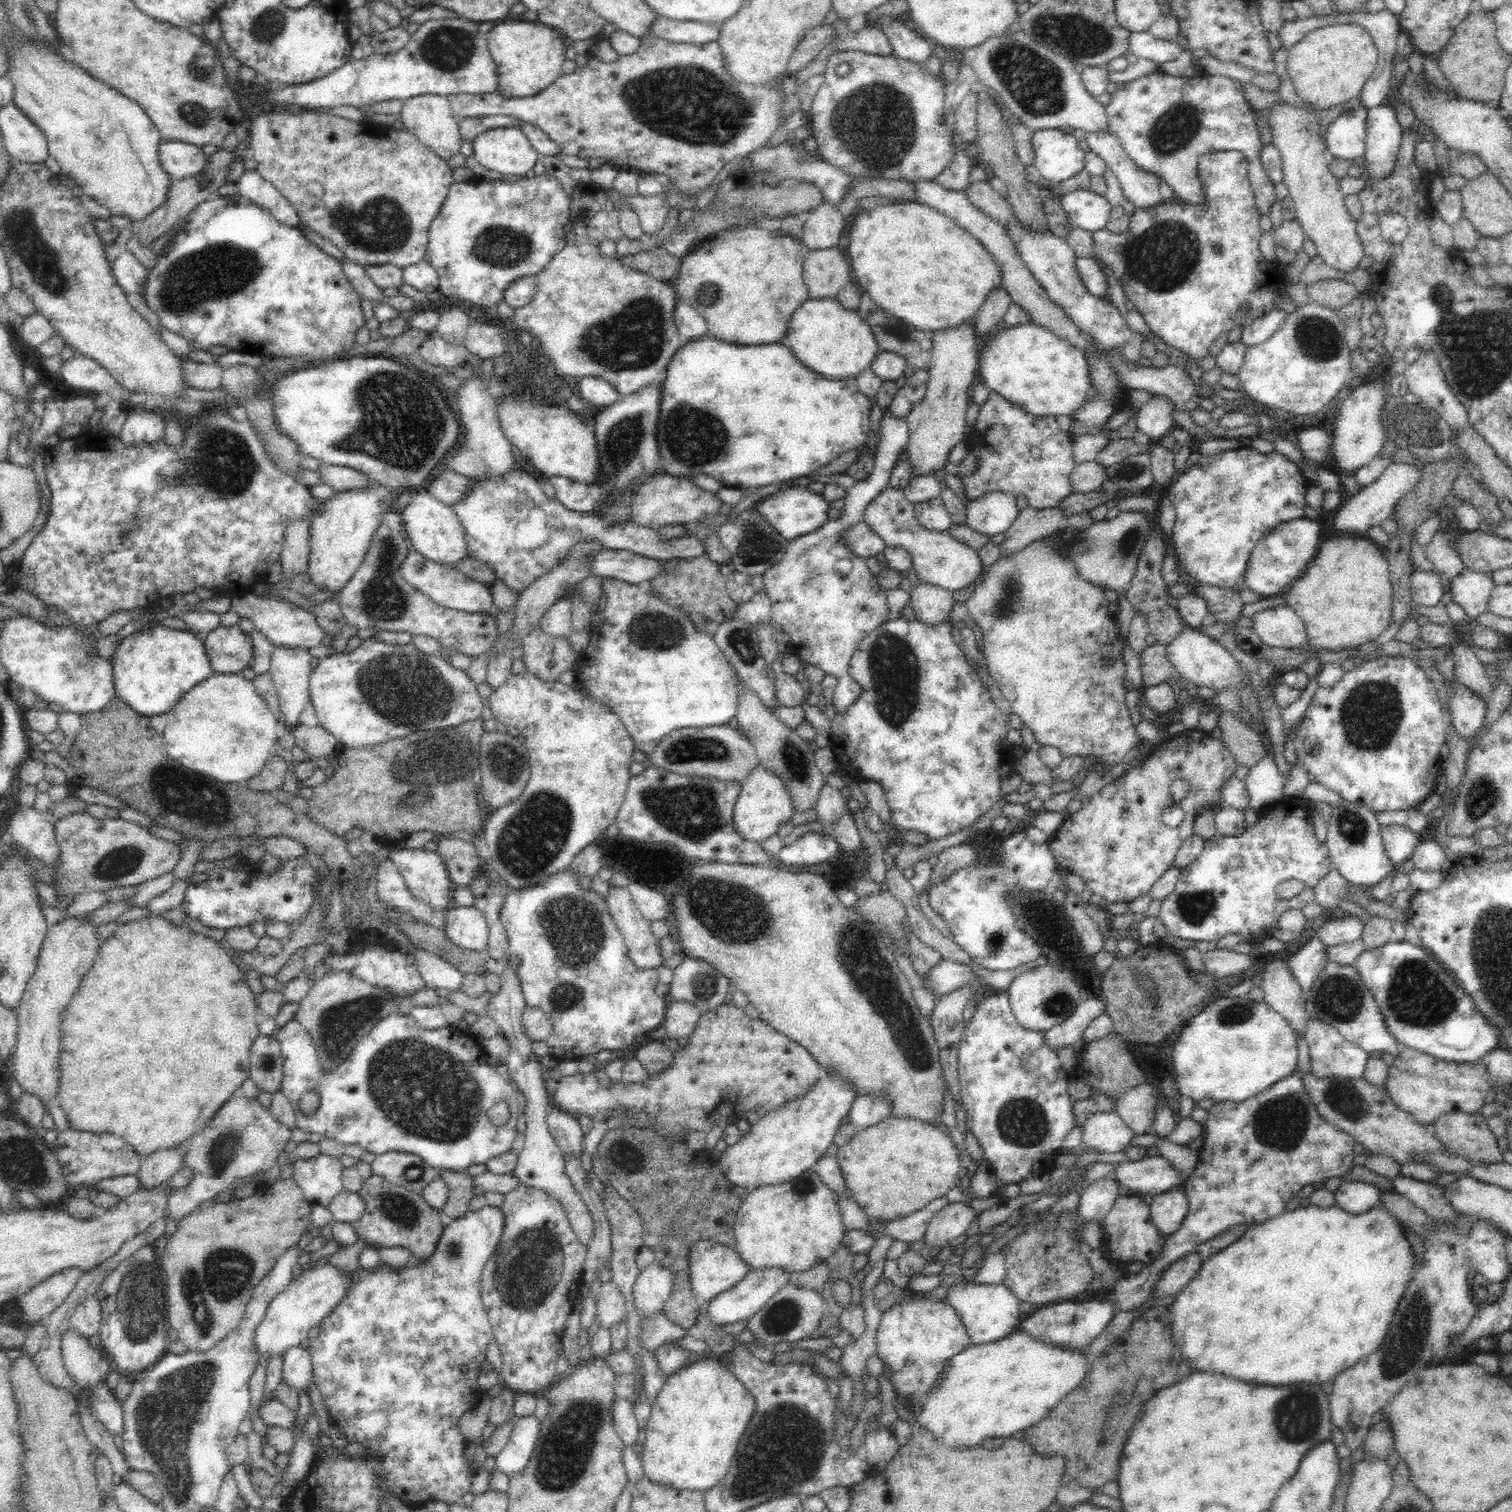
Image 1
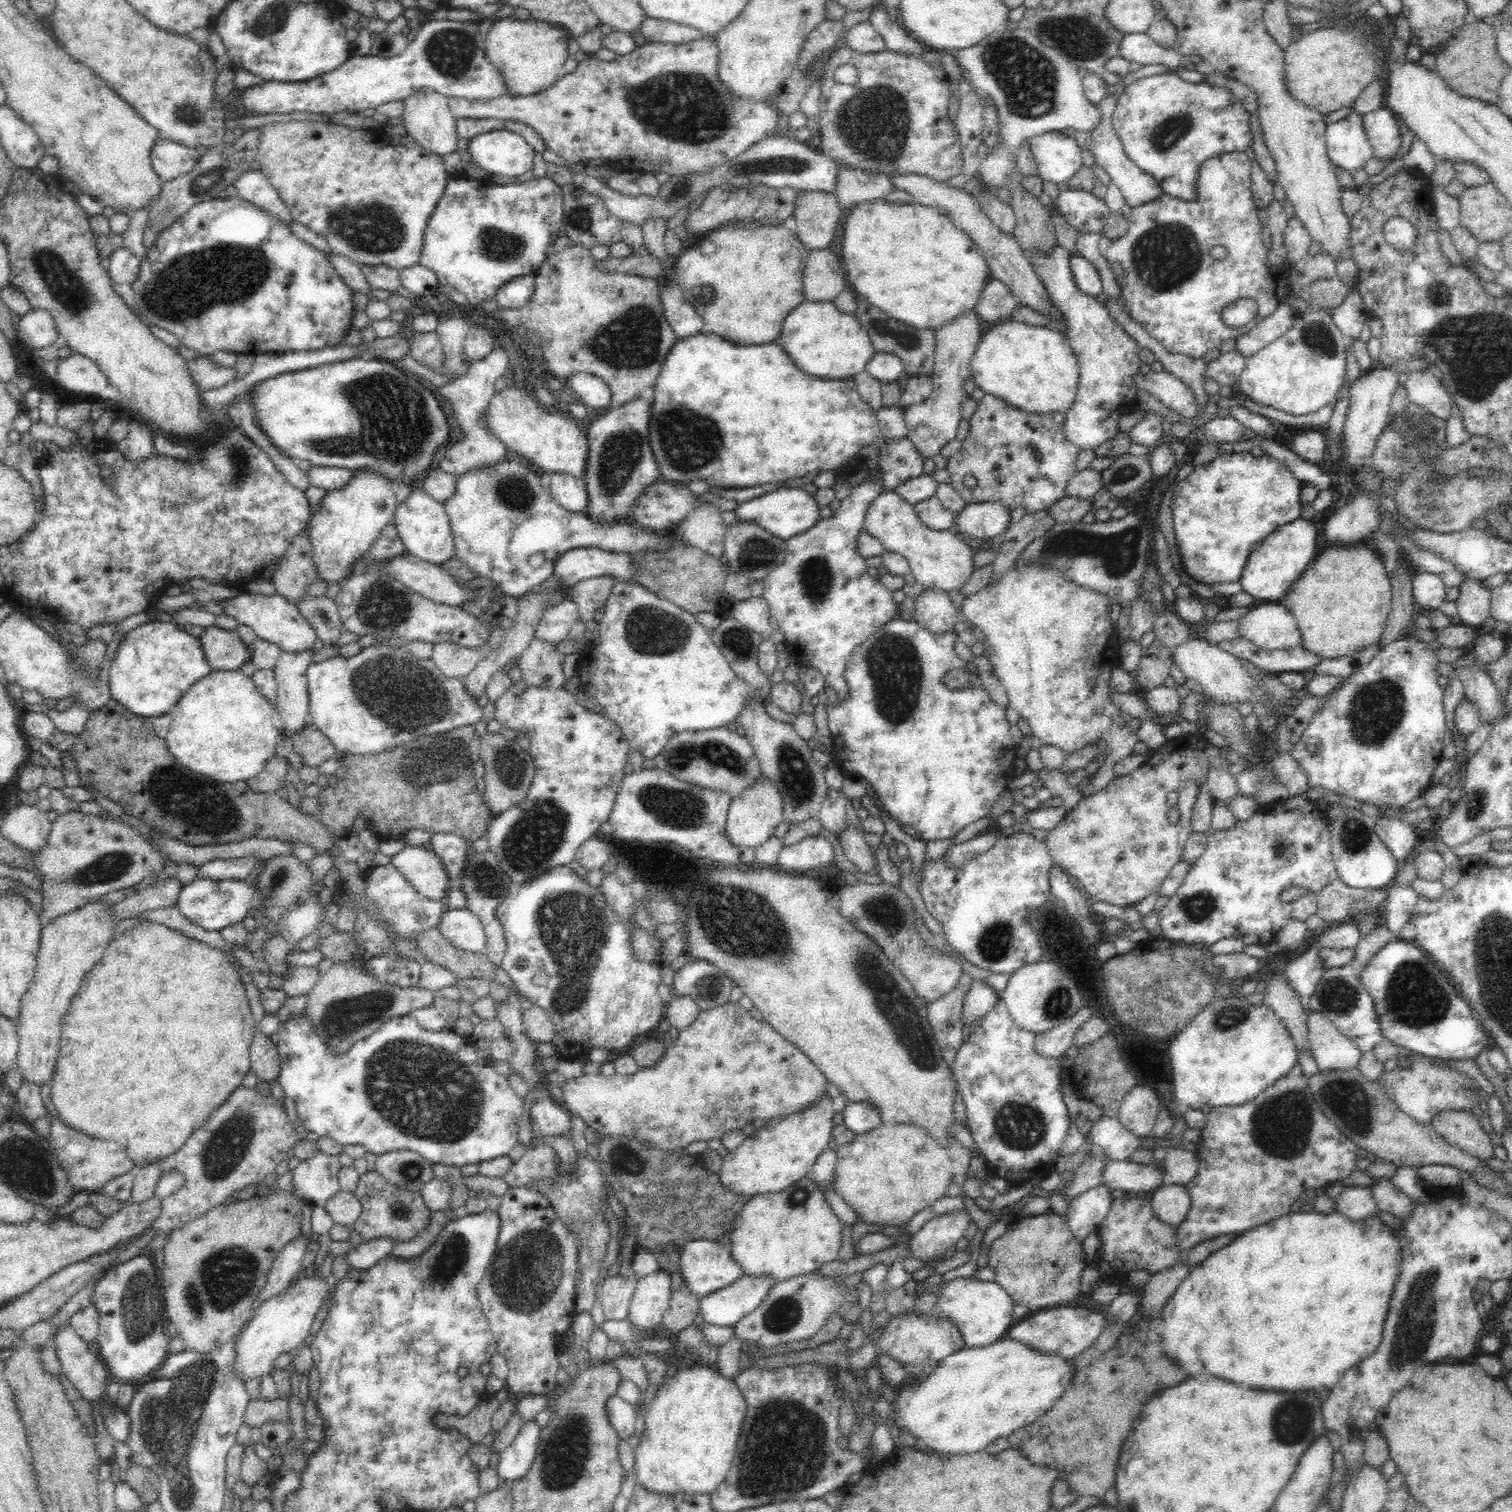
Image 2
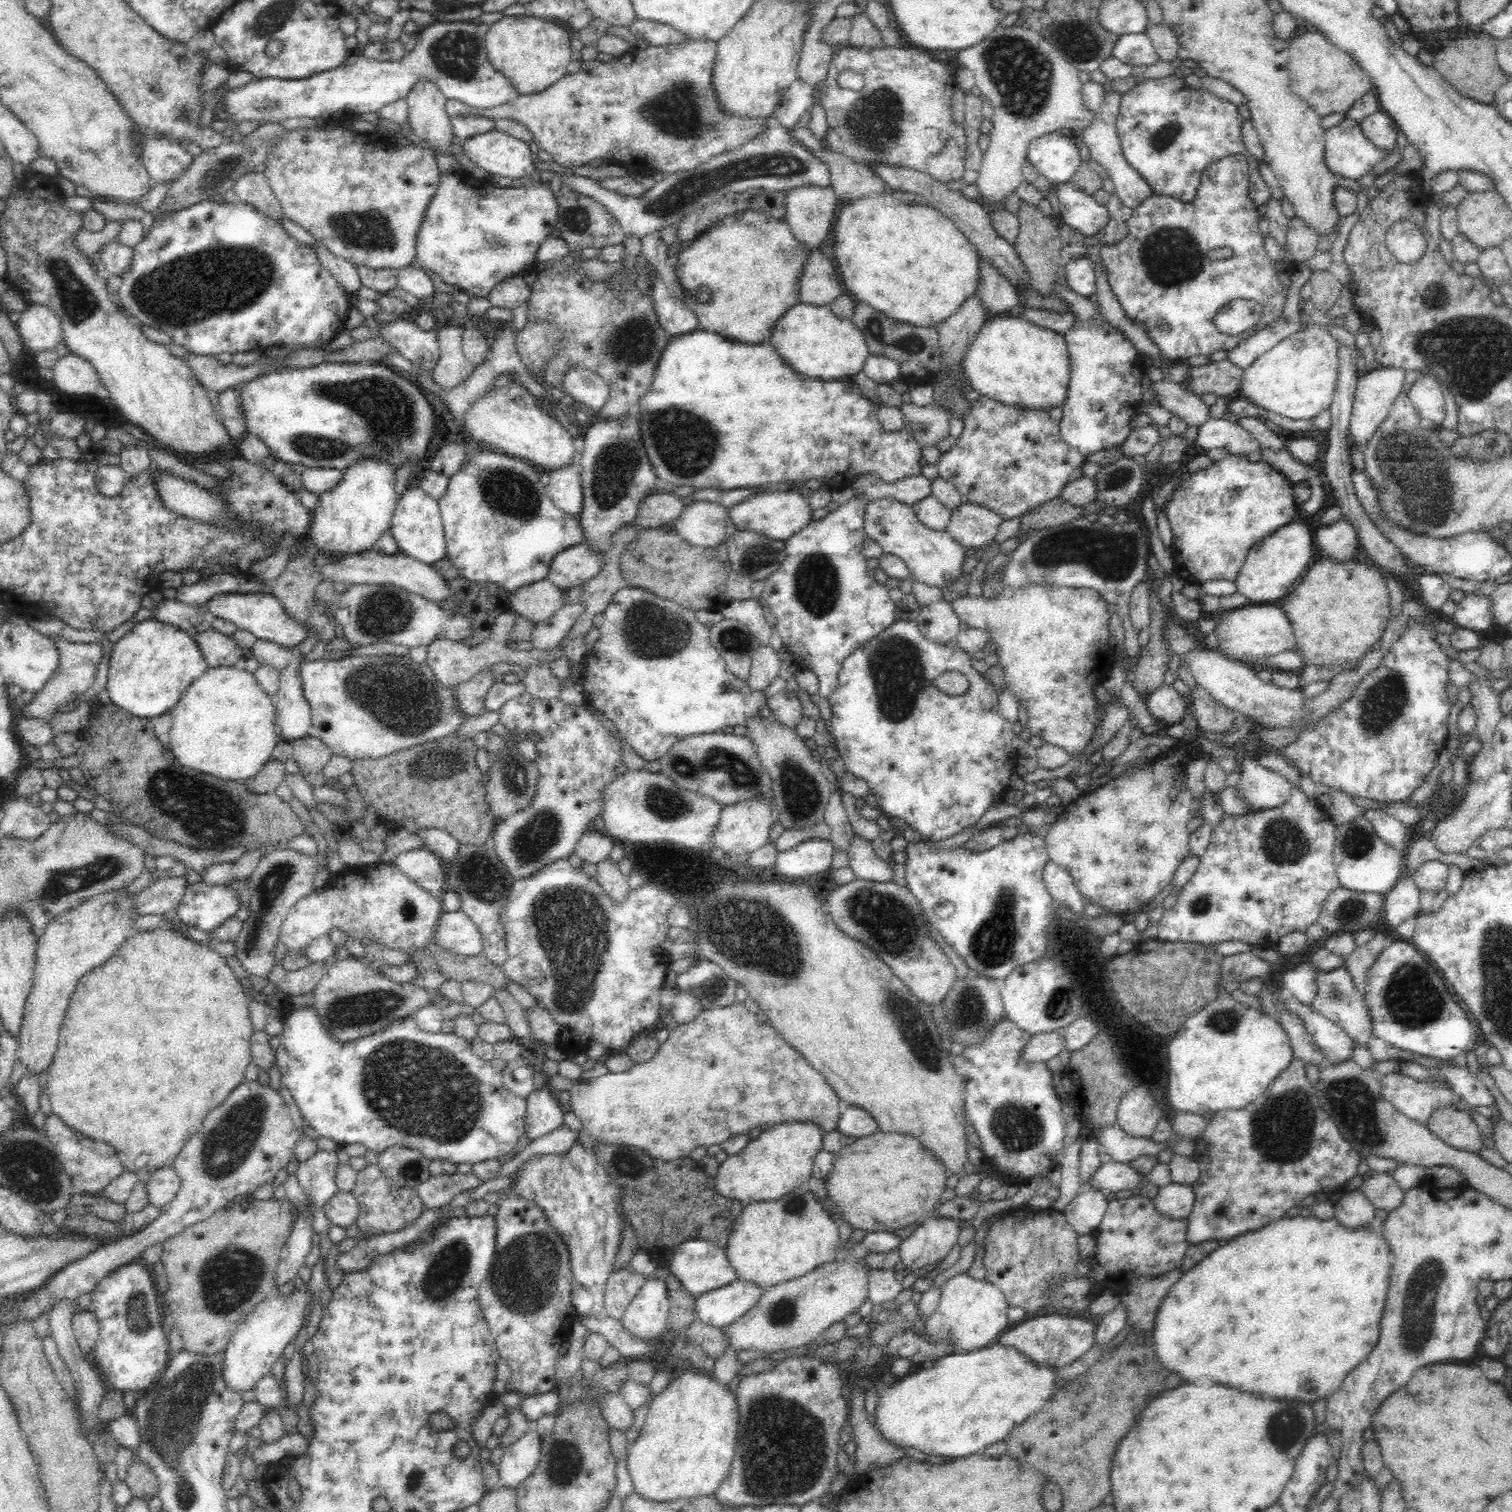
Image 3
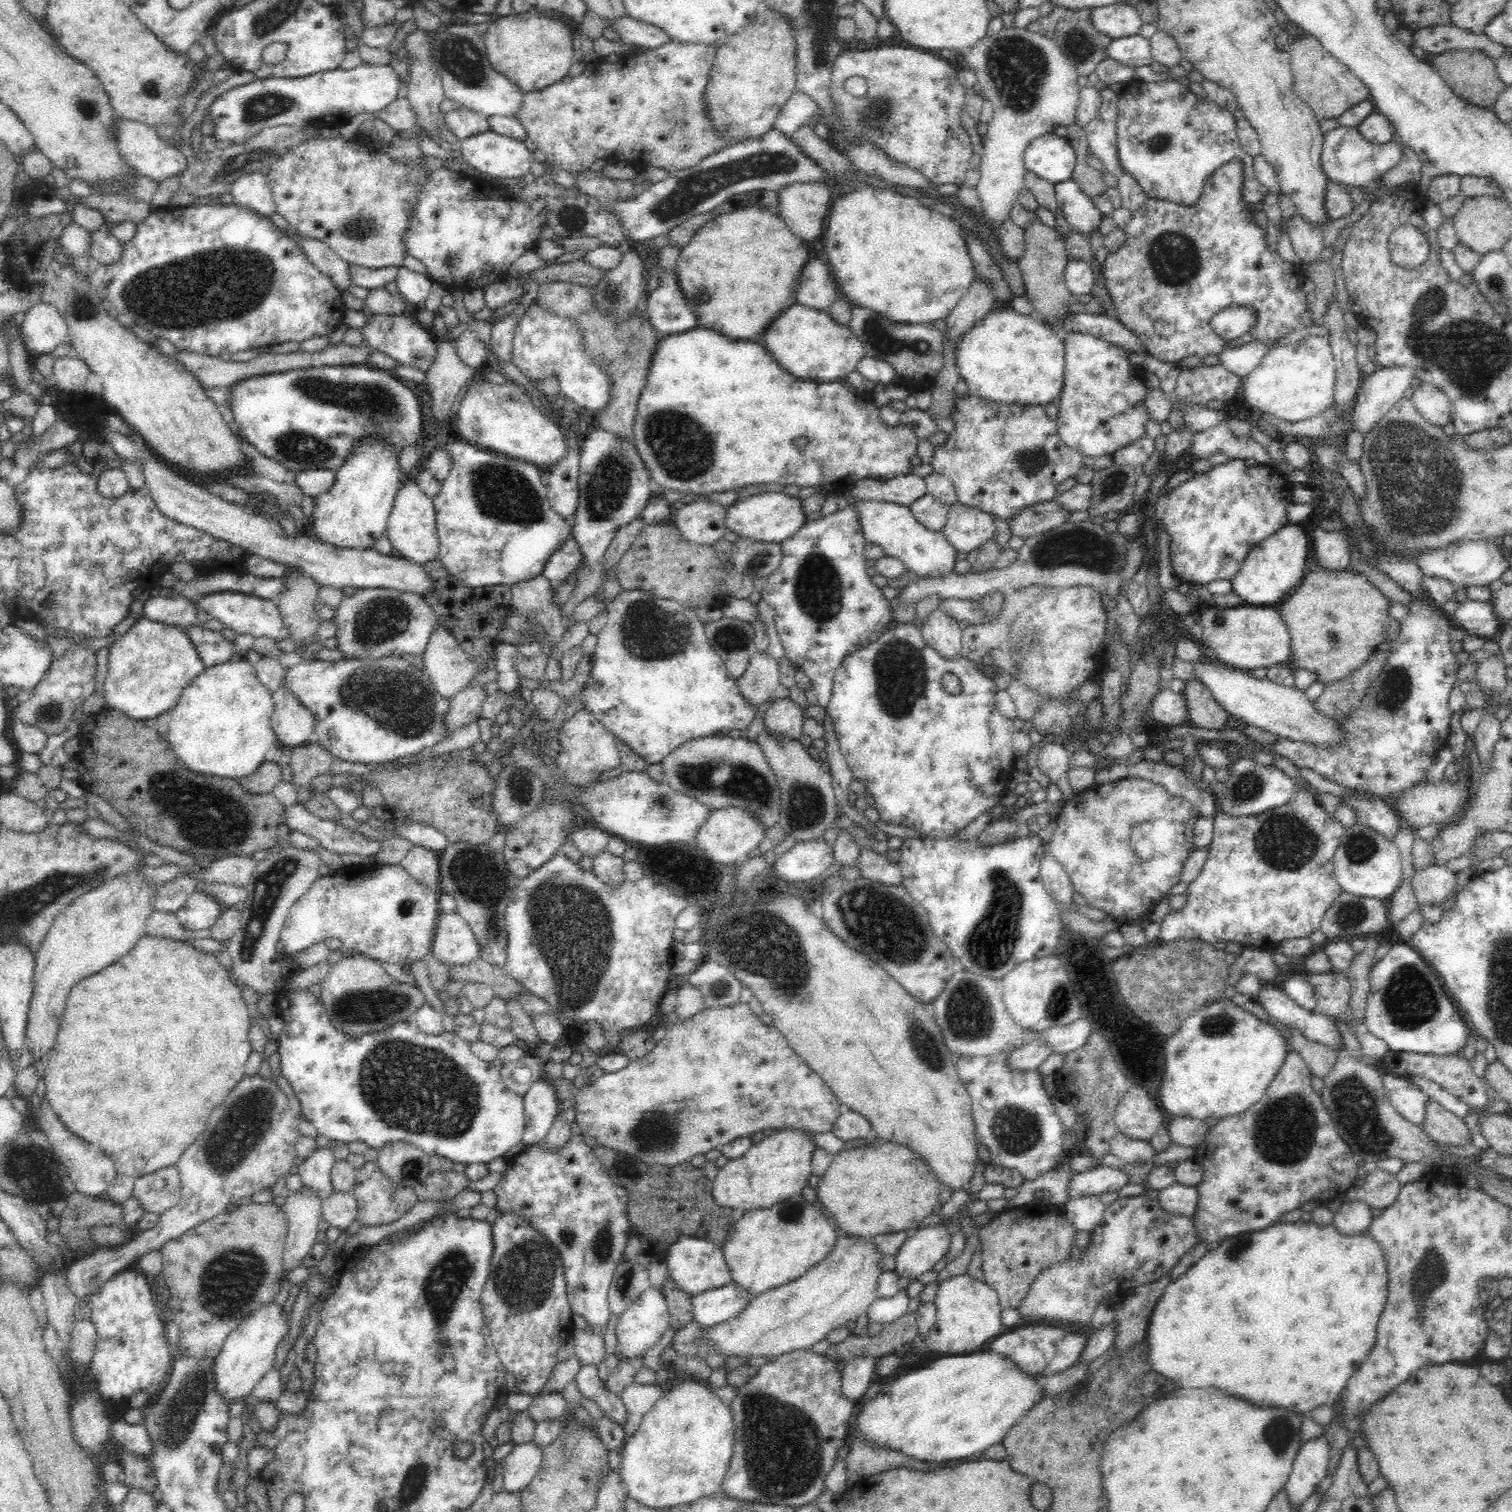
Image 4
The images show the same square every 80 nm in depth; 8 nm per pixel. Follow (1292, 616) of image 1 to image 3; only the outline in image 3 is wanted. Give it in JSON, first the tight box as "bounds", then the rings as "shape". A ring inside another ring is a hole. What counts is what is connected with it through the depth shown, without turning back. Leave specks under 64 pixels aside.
{"bounds":[1209,606,1296,667],"shape":[[[1242,606],[1209,616],[1216,620],[1213,632],[1217,633],[1218,651],[1228,659],[1257,667],[1271,656],[1290,652],[1296,645],[1290,620],[1278,606]]]}

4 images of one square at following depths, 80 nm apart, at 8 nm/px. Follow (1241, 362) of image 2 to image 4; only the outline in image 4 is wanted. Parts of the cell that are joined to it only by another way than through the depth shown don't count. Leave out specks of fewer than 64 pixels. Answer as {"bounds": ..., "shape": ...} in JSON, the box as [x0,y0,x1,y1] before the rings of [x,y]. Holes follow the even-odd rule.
{"bounds":[1167,364,1242,428],"shape":[[[1219,364],[1180,369],[1175,384],[1175,396],[1167,418],[1171,428],[1185,426],[1183,408],[1186,405],[1206,405],[1211,400],[1228,402],[1240,393],[1242,379]]]}

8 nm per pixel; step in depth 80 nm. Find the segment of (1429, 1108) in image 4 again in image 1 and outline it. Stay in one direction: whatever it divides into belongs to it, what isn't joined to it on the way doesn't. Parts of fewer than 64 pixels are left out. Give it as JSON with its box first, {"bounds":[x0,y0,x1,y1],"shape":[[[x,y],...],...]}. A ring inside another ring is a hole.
{"bounds":[1432,1112,1503,1163],"shape":[[[1452,1112],[1442,1114],[1432,1125],[1438,1140],[1470,1161],[1499,1163],[1503,1151],[1496,1143],[1487,1120],[1481,1115]]]}

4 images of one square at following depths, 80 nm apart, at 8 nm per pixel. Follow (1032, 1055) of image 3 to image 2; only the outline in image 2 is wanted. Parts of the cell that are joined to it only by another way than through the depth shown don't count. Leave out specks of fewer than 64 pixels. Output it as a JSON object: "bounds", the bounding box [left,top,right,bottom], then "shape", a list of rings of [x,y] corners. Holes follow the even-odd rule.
{"bounds":[1034,1008,1092,1058],"shape":[[[1092,1008],[1078,1010],[1066,1024],[1054,1025],[1044,1032],[1034,1034],[1035,1052],[1043,1058],[1061,1058],[1073,1046],[1074,1032],[1086,1023],[1092,1015]]]}

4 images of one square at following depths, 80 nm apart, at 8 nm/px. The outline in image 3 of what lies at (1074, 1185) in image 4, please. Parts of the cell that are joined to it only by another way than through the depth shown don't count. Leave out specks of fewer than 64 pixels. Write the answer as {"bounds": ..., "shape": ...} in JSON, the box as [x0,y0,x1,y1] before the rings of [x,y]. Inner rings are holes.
{"bounds":[1081,1159,1146,1194],"shape":[[[1111,1159],[1102,1163],[1088,1180],[1081,1183],[1082,1189],[1100,1189],[1104,1193],[1128,1194],[1132,1188],[1145,1184],[1146,1178],[1130,1167],[1129,1163],[1119,1163]]]}

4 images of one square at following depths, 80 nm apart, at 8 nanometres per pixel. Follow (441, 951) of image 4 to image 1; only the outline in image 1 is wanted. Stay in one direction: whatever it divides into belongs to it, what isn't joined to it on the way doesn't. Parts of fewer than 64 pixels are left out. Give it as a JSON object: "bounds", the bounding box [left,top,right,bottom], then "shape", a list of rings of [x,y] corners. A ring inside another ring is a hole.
{"bounds":[442,905,487,951],"shape":[[[472,905],[448,909],[442,929],[447,938],[460,948],[477,951],[485,951],[487,948],[486,919]]]}

